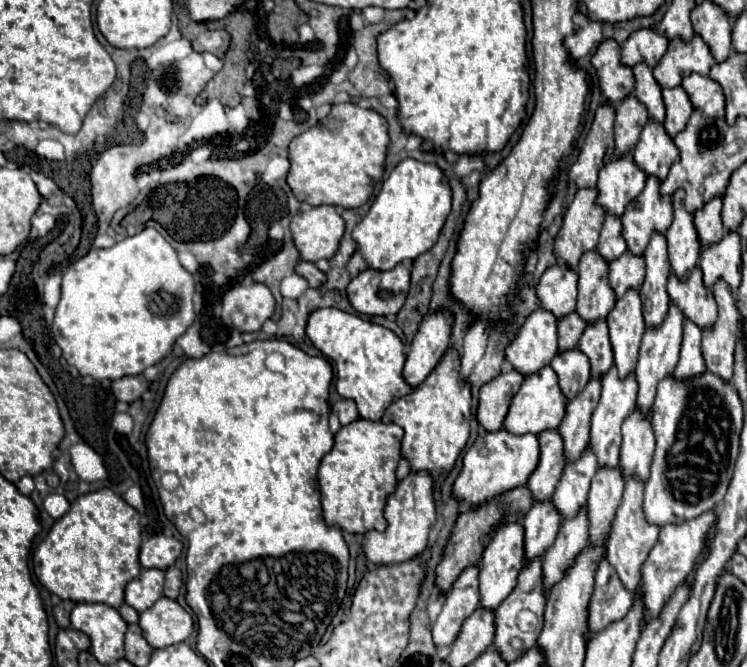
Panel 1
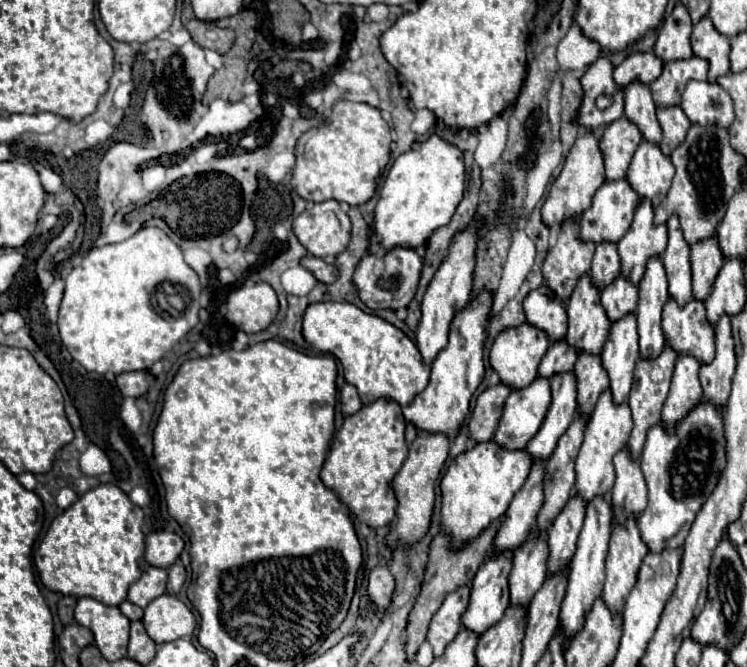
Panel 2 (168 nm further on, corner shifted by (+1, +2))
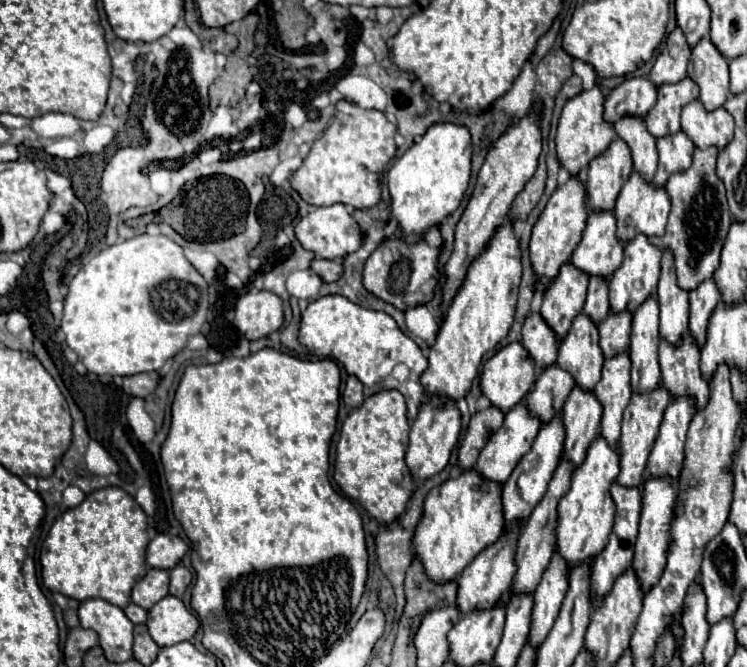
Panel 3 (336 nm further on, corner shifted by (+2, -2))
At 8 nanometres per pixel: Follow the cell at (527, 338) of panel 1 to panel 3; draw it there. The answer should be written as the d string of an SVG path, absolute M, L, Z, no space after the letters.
M512 342L508 346L504 346L502 350L498 350L490 360L486 360L486 364L482 368L480 388L482 388L482 394L490 400L490 404L498 406L506 414L506 410L510 410L510 406L516 406L518 402L522 402L522 398L530 392L534 378L536 378L536 368L532 364L530 354L526 352L526 348L520 342Z

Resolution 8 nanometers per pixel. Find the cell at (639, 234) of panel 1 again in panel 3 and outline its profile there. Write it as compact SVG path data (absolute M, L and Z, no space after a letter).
M638 234L624 248L624 262L610 280L610 310L630 310L630 314L634 314L646 298L654 296L660 276L660 258L662 250L652 246L644 234Z

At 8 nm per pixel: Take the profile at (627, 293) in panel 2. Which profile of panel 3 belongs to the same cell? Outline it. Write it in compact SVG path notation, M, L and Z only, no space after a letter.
M630 312L608 314L608 318L600 322L598 332L600 332L600 348L604 358L612 358L628 350L630 324L632 324Z

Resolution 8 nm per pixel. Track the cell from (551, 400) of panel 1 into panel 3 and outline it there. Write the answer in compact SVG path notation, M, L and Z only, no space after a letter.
M524 402L516 404L504 416L504 424L500 426L500 430L492 434L492 438L486 444L486 448L480 452L480 458L478 458L478 462L474 466L474 470L478 470L478 474L482 474L486 480L504 484L506 478L510 478L510 474L516 468L516 464L520 462L520 458L530 452L530 446L532 446L538 430L540 430L540 420L534 418L534 416L530 416L530 412L528 412L528 408L526 408Z

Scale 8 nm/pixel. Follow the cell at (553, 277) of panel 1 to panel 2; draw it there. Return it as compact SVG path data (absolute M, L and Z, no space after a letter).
M543 284L531 290L523 302L527 322L545 330L551 340L561 340L567 332L567 304L555 294L549 294L549 286Z

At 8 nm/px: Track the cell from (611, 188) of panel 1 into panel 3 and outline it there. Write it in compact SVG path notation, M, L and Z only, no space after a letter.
M594 212L588 216L582 242L574 250L570 264L586 276L602 274L610 280L622 264L622 244L616 238L616 218L612 212Z

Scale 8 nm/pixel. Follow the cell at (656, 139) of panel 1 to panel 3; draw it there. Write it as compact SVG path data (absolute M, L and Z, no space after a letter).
M632 172L632 176L624 184L624 188L616 200L616 208L614 208L614 216L618 222L618 240L622 242L622 246L626 246L626 242L634 240L636 234L662 236L668 214L670 214L670 198L668 198L666 190L644 182L636 172Z

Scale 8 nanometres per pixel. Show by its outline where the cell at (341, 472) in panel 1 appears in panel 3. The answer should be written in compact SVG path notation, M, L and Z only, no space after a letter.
M382 390L368 396L362 406L348 414L340 430L334 480L348 498L358 500L364 510L382 524L392 524L400 514L404 514L414 490L414 478L404 462L408 432L406 402L398 390Z

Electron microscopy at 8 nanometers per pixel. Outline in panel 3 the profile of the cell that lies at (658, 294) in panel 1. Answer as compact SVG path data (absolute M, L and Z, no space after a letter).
M648 298L632 318L630 334L630 362L632 362L632 392L646 394L660 384L660 364L658 364L658 302Z

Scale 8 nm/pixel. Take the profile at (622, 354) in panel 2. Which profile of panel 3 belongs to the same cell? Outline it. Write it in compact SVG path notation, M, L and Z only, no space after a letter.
M618 354L608 358L602 368L602 378L594 388L594 396L602 404L600 436L612 446L618 446L622 412L630 402L630 358L628 354Z

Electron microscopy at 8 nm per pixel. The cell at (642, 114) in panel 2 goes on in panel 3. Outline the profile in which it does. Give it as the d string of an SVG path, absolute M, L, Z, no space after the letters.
M626 116L614 128L616 134L628 144L632 152L632 164L634 164L632 170L638 172L644 182L652 182L658 166L658 150L656 150L656 138L646 130L644 120Z

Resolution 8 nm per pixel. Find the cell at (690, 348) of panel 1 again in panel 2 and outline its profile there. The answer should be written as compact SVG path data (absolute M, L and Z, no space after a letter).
M679 354L671 378L671 390L663 406L663 424L673 428L703 396L699 382L699 360L691 354Z

